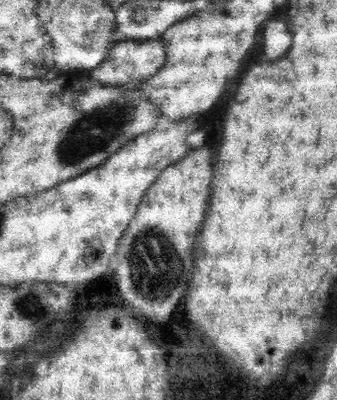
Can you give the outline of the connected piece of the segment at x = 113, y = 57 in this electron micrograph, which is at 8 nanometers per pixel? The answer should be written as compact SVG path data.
M161 36L149 40L124 40L112 44L108 57L85 75L104 85L133 86L152 77L166 61Z

